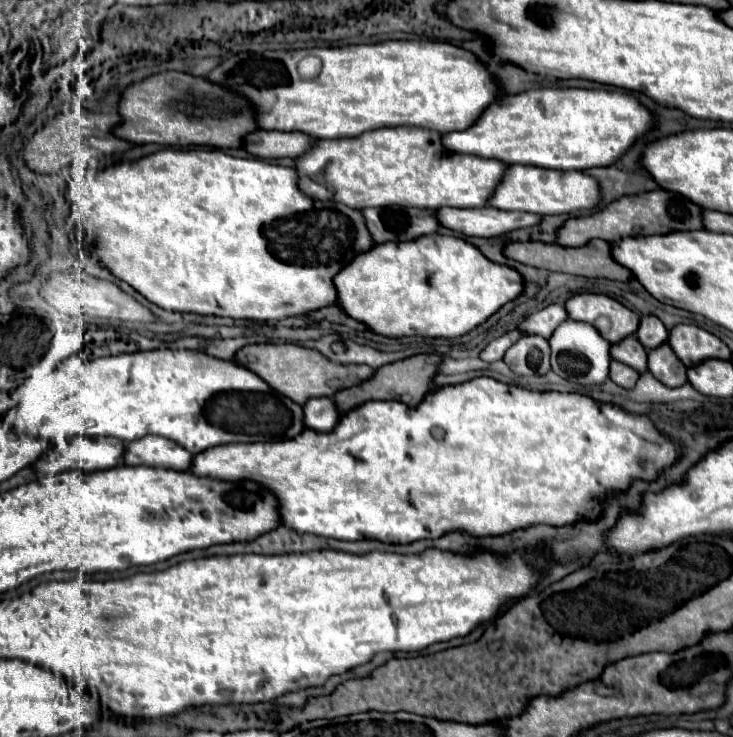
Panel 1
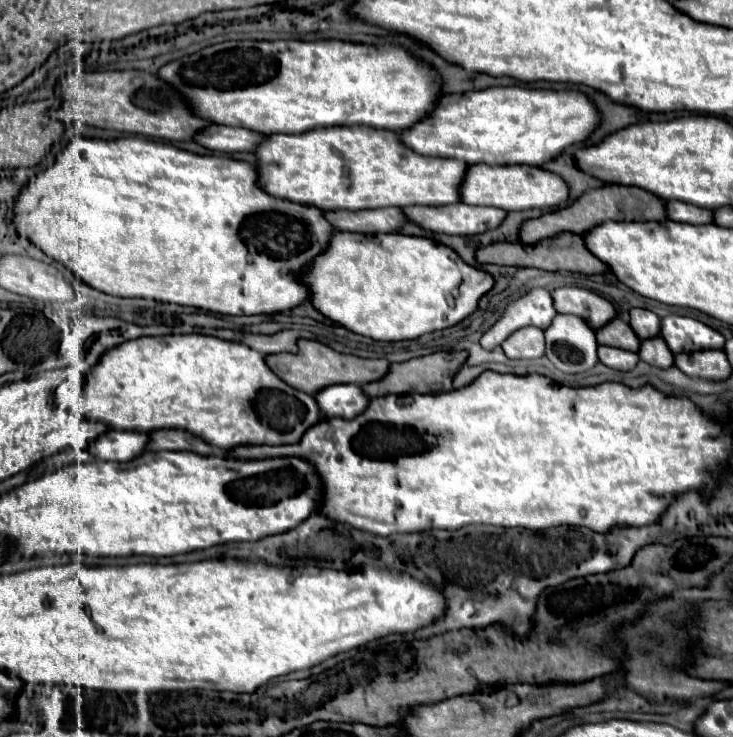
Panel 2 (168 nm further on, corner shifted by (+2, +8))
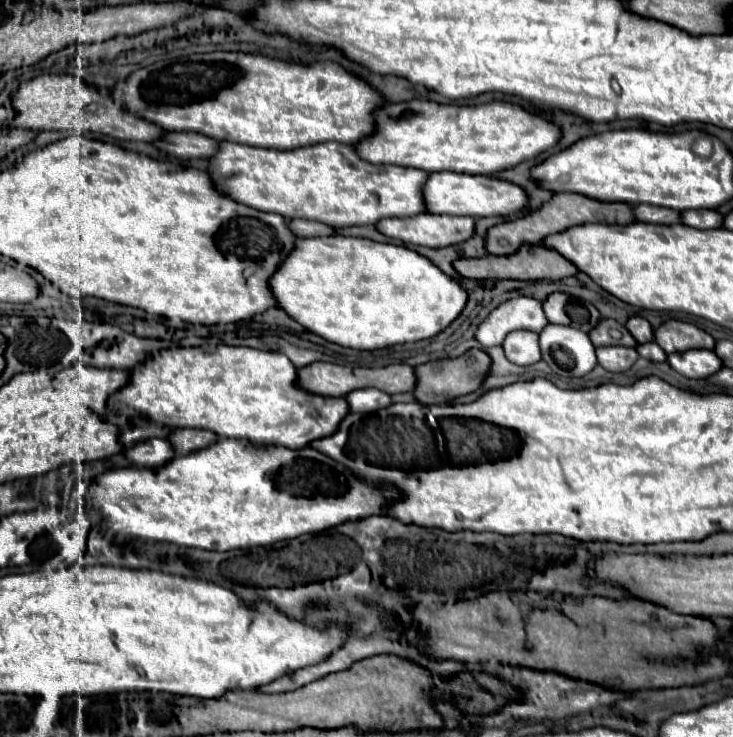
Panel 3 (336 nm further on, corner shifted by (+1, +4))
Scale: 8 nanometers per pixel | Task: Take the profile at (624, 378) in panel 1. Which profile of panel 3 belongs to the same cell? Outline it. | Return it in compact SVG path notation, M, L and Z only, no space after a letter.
M600 346L596 348L596 356L598 364L608 372L626 372L638 360L636 348L626 346Z

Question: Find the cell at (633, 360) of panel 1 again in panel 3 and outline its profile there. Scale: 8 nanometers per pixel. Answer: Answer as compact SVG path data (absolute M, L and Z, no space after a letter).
M600 320L588 336L594 346L636 346L632 334L616 320Z

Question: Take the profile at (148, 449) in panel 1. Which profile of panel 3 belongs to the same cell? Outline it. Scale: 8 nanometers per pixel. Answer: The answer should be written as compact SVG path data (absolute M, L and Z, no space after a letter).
M182 428L182 430L174 430L168 440L172 442L176 454L184 456L184 454L190 454L194 450L202 450L202 448L214 444L218 438L214 436L214 432L194 430L194 428Z

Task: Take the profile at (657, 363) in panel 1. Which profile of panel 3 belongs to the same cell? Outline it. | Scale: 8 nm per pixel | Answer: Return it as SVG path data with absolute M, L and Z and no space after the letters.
M646 342L646 344L640 344L638 348L638 354L646 360L652 360L652 362L666 362L666 354L662 352L662 348L656 344L656 342Z

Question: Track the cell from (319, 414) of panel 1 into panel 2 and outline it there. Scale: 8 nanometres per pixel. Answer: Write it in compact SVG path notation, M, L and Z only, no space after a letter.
M335 384L315 394L323 418L353 418L367 408L367 396L363 396L357 384Z

